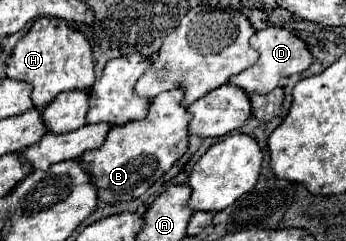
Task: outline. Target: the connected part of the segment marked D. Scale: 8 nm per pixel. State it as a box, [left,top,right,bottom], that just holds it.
[228,28,312,94]

